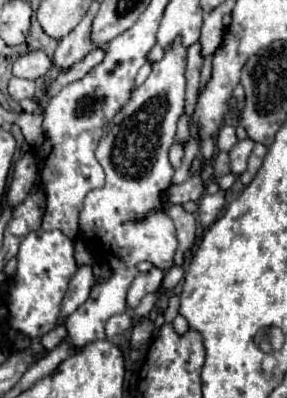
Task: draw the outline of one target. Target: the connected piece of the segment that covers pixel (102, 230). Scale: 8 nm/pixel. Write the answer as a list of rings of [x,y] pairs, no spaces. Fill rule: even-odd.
[[[176,40],[164,58],[152,64],[146,82],[134,88],[130,102],[114,116],[108,134],[102,136],[96,148],[96,158],[106,172],[106,184],[86,196],[80,214],[80,232],[86,246],[96,248],[100,262],[110,266],[112,276],[98,282],[88,300],[66,320],[68,334],[78,348],[94,340],[104,340],[108,318],[126,312],[126,292],[138,274],[138,262],[150,260],[160,270],[168,270],[174,264],[178,240],[174,224],[162,208],[162,194],[168,190],[174,174],[168,148],[174,140],[176,122],[184,112],[184,66],[186,48]]]

